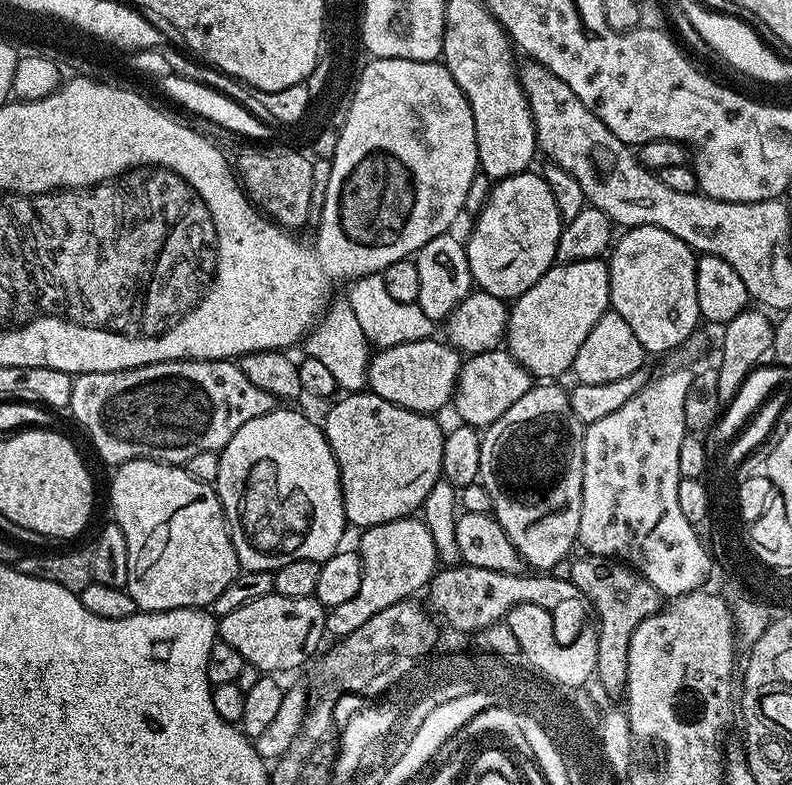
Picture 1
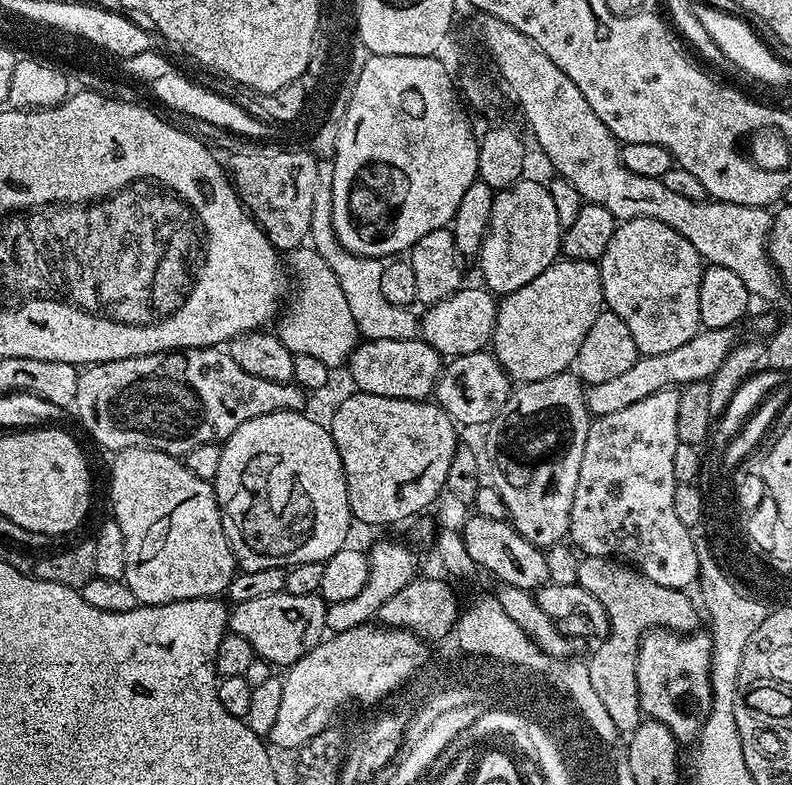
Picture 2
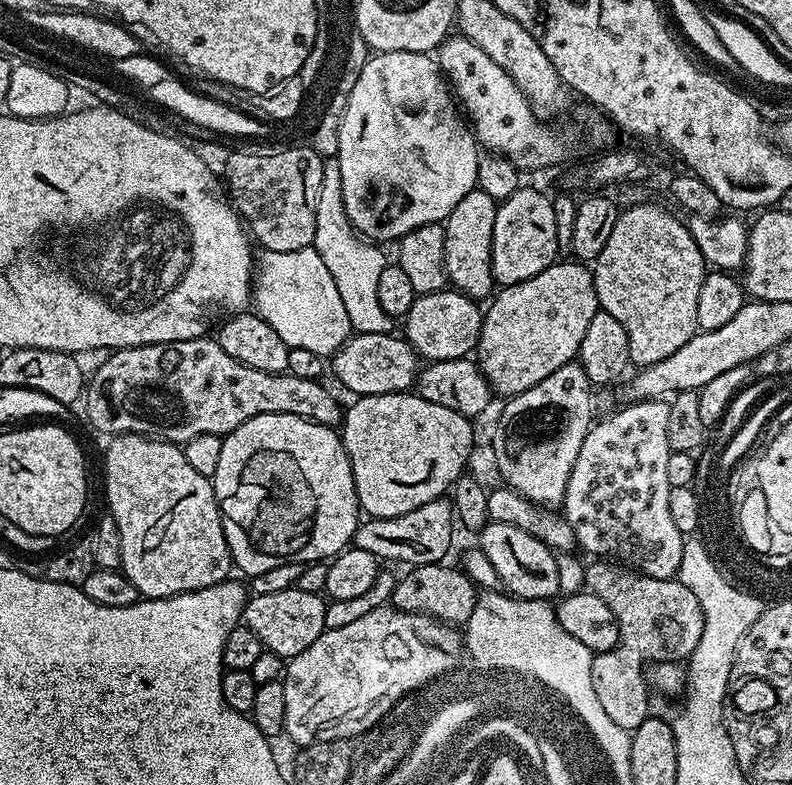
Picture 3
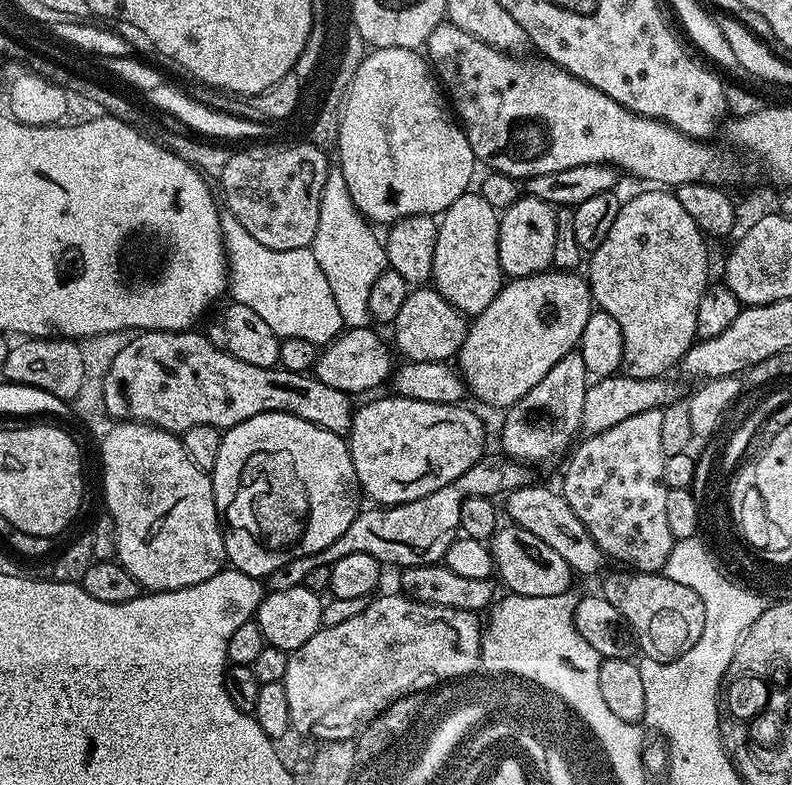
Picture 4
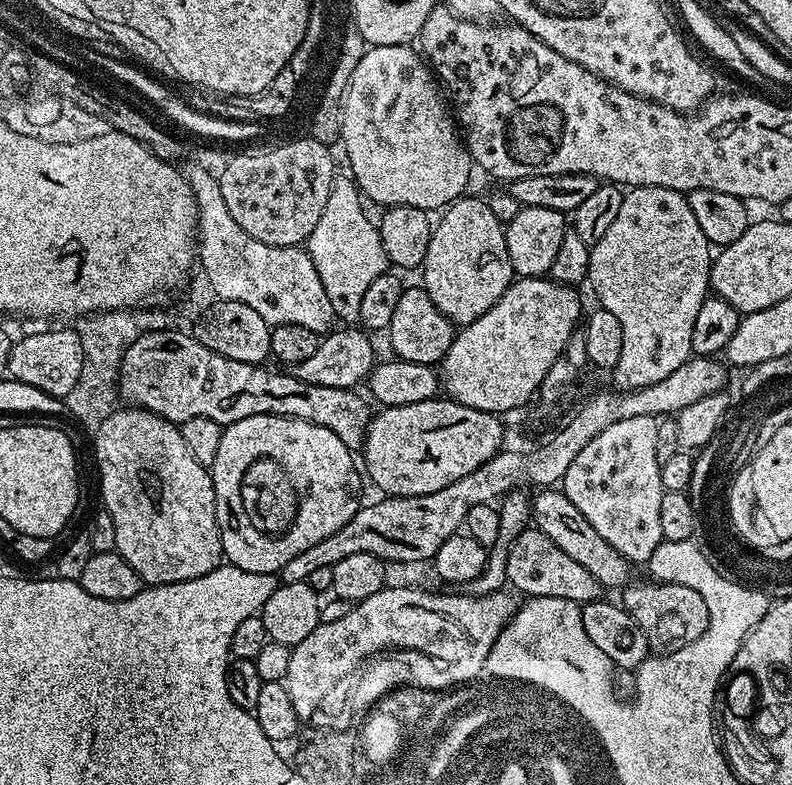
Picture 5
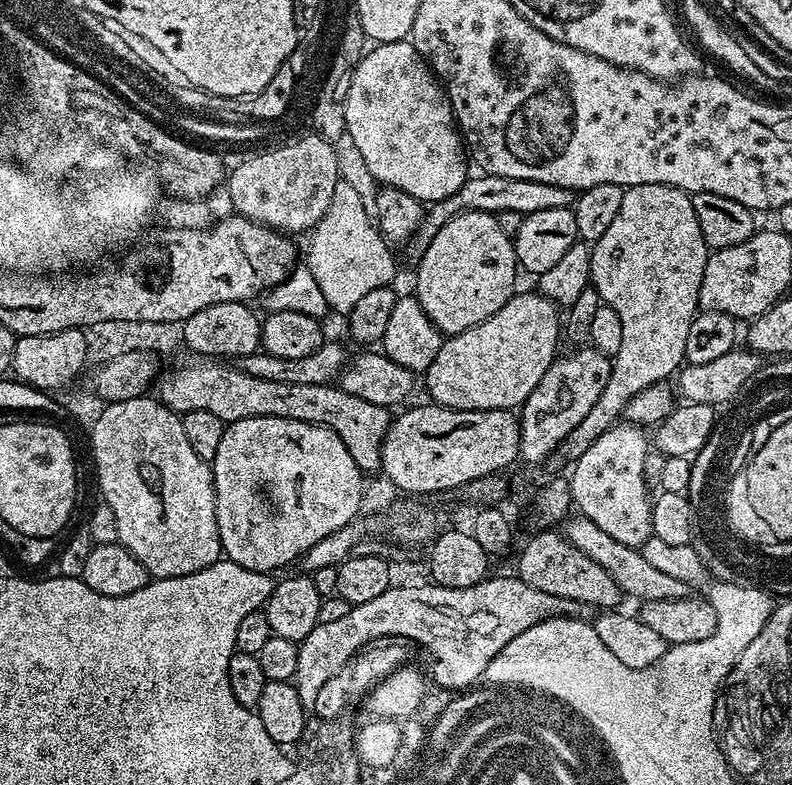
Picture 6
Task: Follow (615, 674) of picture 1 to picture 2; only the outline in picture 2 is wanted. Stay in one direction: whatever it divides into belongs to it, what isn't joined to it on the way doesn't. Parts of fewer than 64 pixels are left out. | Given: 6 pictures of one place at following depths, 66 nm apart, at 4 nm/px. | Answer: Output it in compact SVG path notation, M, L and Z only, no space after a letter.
M584 556L581 561L576 568L575 583L598 598L609 618L608 636L601 639L591 649L594 658L591 659L592 679L590 681L591 684L595 684L597 693L600 693L598 699L601 700L602 706L606 706L606 713L610 714L610 718L616 724L617 733L631 734L642 720L640 695L636 689L636 655L640 649L641 640L653 630L691 634L701 627L701 613L698 611L697 601L695 604L688 597L689 593L685 589L658 586L658 582L646 578L630 564L623 563L611 556Z

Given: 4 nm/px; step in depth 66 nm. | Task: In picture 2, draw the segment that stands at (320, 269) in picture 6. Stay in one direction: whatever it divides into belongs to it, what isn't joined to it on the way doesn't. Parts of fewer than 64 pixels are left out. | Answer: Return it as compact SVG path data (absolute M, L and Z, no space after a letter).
M335 159L317 160L318 186L314 190L314 214L310 214L311 247L325 259L334 277L338 278L338 285L346 294L347 305L354 314L354 322L357 323L359 335L364 340L414 340L418 336L418 316L412 313L411 307L390 306L382 295L382 270L385 261L375 256L359 256L353 252L347 252L340 245L334 234L332 225L332 183L334 182Z

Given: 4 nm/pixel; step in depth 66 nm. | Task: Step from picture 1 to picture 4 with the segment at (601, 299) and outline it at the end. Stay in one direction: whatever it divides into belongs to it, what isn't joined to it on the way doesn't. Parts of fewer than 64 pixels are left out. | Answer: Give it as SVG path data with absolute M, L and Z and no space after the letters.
M545 270L532 276L509 279L499 294L469 323L468 333L460 347L458 371L464 379L467 391L472 392L484 404L507 410L519 402L550 370L554 362L570 354L579 345L582 330L586 330L586 318L594 310L592 289L588 281L576 270Z

